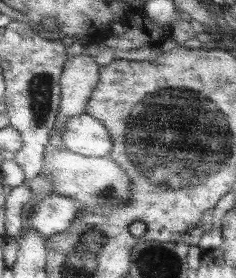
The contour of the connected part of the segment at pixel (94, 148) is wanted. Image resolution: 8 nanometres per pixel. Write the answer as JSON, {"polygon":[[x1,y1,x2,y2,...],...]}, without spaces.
{"polygon":[[87,113,74,116,66,121,62,148,82,156,104,158,114,148,114,139,108,132,105,124]]}

